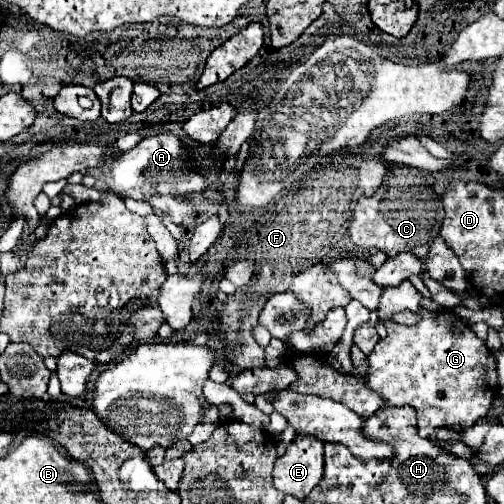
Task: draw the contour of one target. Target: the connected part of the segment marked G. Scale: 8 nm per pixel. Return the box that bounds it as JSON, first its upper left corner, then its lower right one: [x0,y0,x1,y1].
[367,280,497,438]

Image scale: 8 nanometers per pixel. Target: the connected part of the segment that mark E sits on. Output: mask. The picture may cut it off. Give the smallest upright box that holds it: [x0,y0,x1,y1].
[273,434,323,500]

